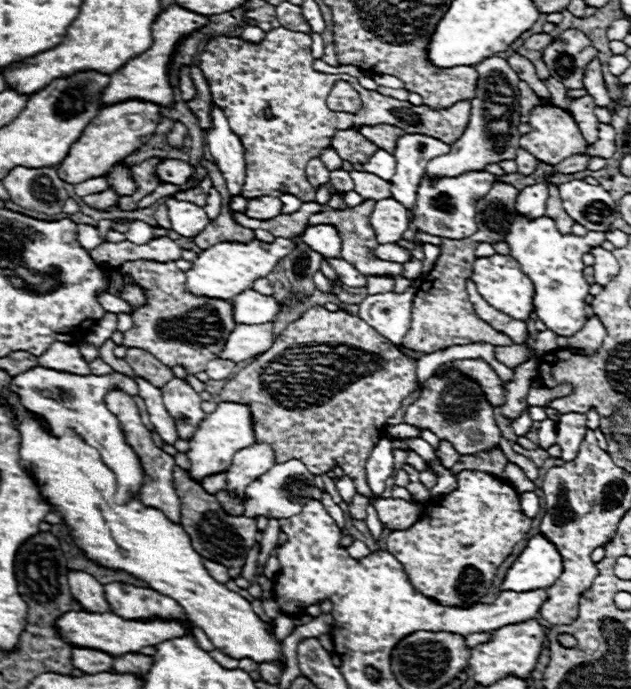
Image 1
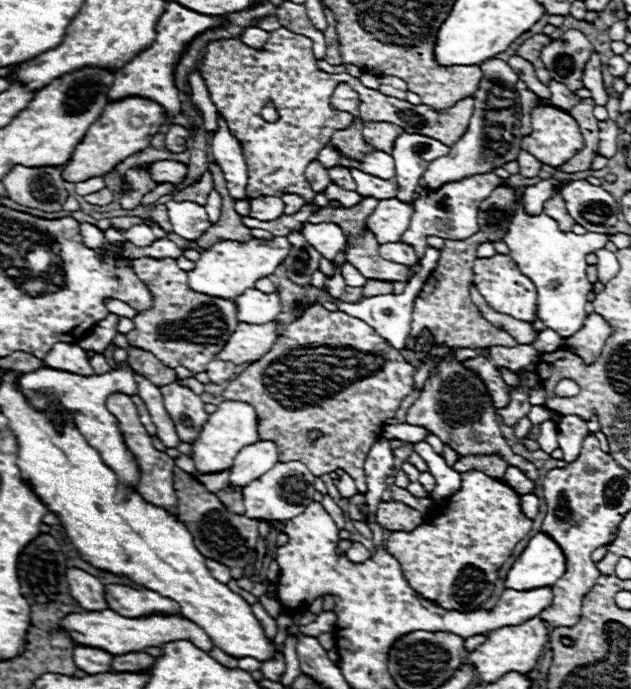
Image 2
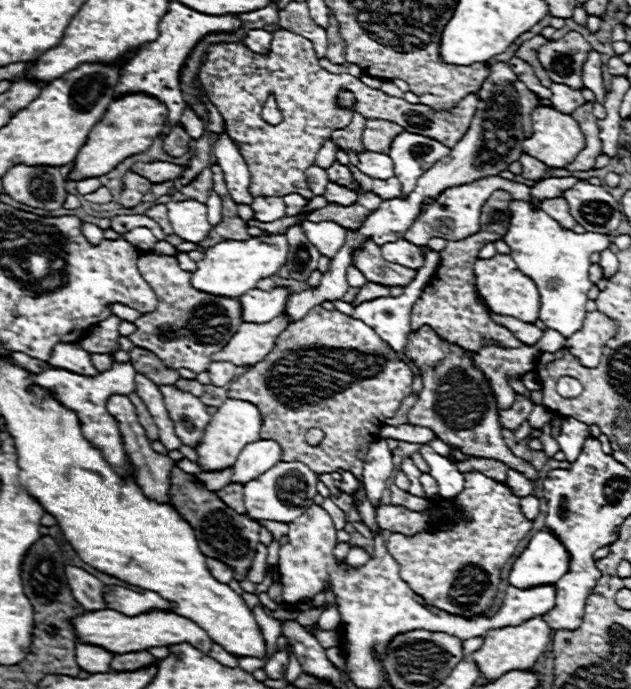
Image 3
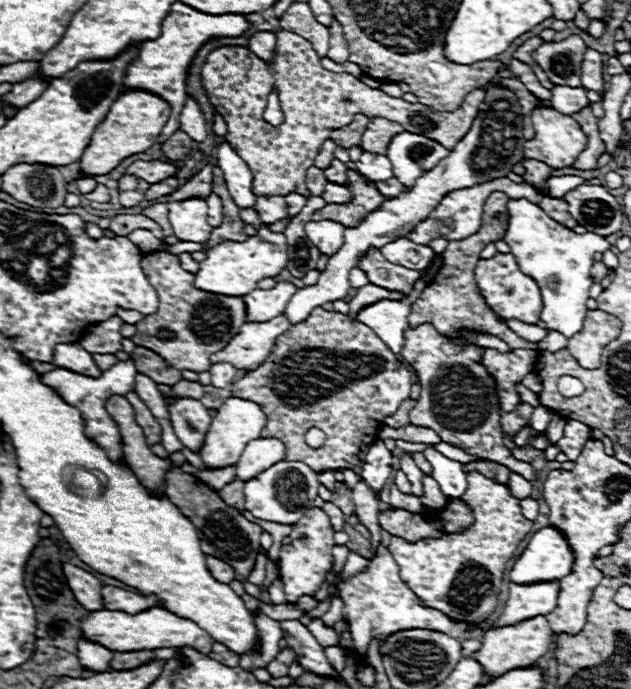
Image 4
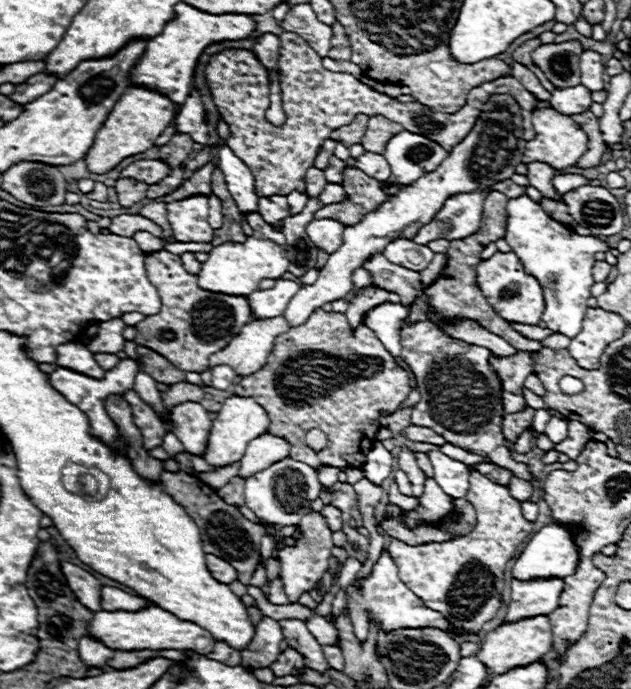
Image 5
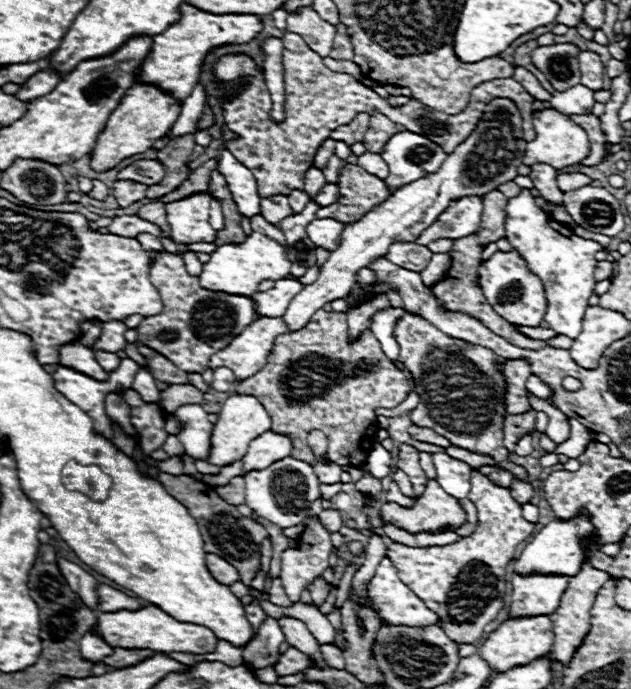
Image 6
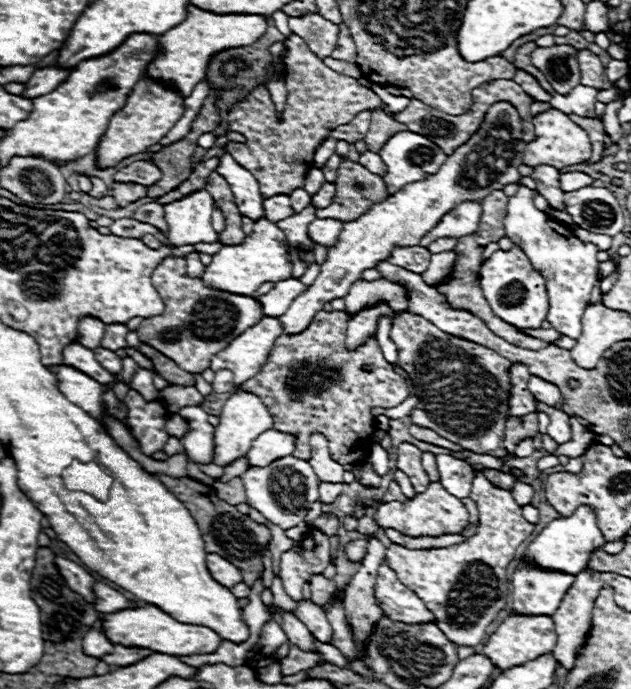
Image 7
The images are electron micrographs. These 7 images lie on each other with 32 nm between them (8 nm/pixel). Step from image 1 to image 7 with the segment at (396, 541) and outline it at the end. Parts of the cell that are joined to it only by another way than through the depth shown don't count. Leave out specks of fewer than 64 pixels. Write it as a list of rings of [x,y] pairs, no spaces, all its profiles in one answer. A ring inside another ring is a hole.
[[[482,472],[474,474],[470,498],[476,502],[480,518],[474,536],[448,548],[408,550],[390,544],[386,550],[386,562],[398,580],[424,600],[436,616],[436,626],[456,646],[480,644],[486,626],[506,608],[506,566],[514,560],[516,548],[534,532],[534,524],[524,520],[522,506],[516,504],[512,494],[488,482]]]

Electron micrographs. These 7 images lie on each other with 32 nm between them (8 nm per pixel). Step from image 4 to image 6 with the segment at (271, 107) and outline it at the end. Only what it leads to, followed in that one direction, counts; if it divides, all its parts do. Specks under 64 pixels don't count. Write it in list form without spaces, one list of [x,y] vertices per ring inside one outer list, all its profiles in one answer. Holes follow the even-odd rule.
[[[266,38],[260,46],[264,70],[266,70],[266,84],[272,98],[272,120],[282,122],[284,120],[284,82],[282,82],[282,40],[280,38]]]

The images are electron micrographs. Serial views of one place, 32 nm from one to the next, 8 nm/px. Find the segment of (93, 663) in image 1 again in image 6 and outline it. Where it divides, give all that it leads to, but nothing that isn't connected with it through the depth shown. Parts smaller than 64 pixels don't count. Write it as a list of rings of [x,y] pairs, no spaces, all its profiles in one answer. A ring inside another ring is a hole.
[[[90,632],[82,638],[80,652],[84,658],[88,658],[92,662],[102,662],[106,656],[114,654],[114,650],[102,638],[98,638],[96,634],[90,634]]]

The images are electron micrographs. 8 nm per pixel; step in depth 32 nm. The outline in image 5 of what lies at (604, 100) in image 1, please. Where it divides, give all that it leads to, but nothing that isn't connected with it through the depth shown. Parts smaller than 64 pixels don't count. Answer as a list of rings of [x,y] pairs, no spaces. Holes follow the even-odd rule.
[[[584,52],[580,56],[580,72],[582,72],[582,86],[586,86],[592,92],[604,90],[604,80],[600,82],[600,70],[604,76],[604,64],[602,64],[602,56],[598,52]]]

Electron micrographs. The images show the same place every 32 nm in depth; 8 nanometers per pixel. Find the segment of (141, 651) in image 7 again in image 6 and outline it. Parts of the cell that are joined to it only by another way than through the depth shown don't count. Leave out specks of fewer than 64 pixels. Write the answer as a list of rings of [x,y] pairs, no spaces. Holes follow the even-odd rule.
[[[114,648],[114,654],[106,658],[108,666],[114,668],[126,668],[126,666],[134,666],[146,658],[152,658],[156,652],[152,650],[124,650],[124,648]]]

